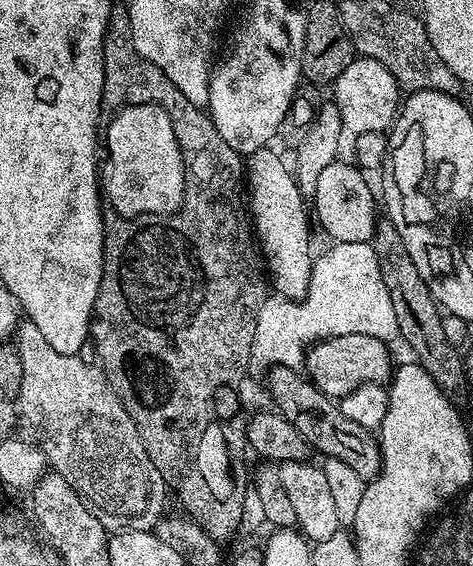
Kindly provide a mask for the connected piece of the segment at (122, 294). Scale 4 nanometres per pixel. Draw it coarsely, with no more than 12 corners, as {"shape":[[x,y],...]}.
{"shape":[[124,24],[106,106],[157,104],[181,208],[106,208],[91,341],[186,514],[225,543],[267,273],[243,157]]}

